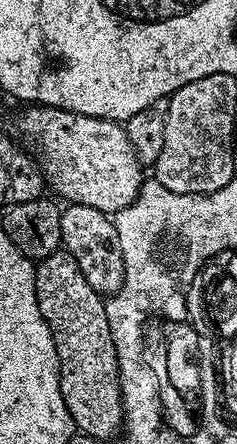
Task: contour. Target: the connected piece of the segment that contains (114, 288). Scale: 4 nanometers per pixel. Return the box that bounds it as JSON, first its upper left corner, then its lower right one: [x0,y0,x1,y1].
[59,203,123,297]

